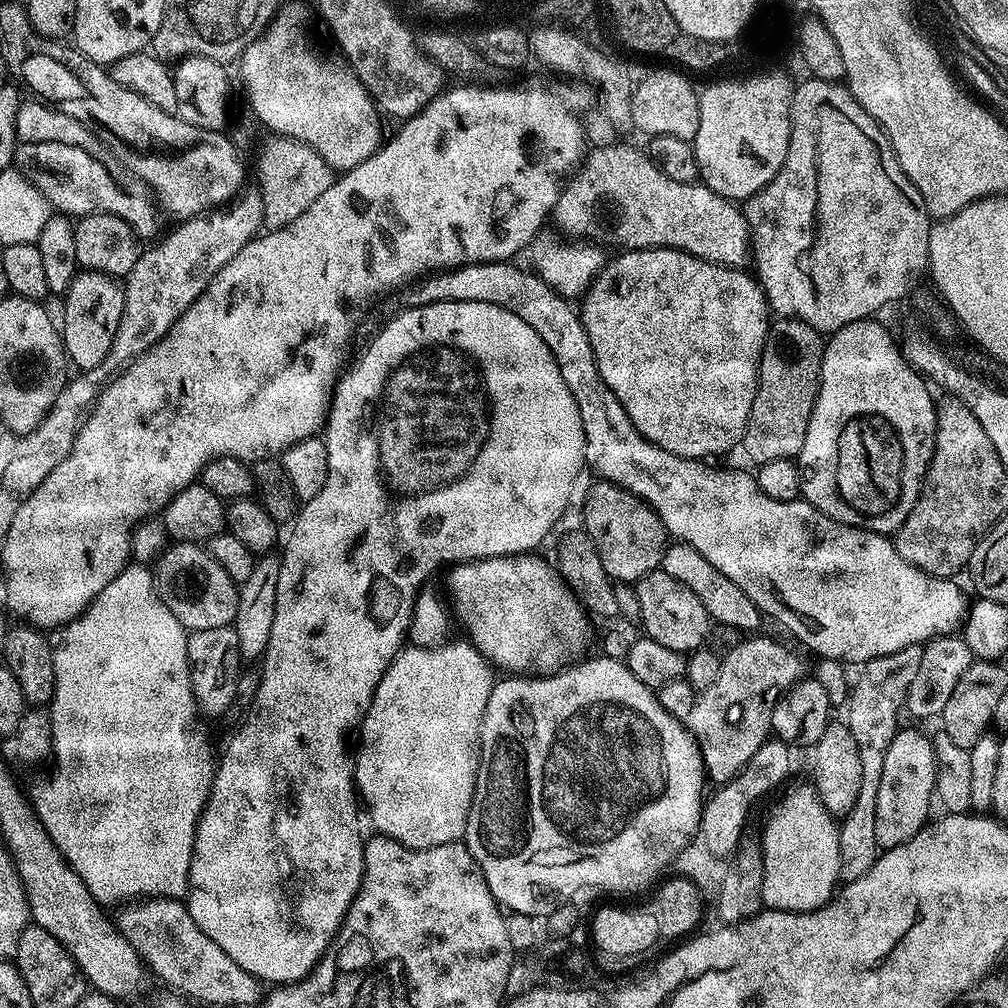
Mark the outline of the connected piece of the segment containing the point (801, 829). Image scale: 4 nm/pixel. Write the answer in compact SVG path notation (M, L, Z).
M815 787L796 789L777 808L762 835L764 908L774 912L816 912L833 899L840 880L839 837L837 821L822 806Z

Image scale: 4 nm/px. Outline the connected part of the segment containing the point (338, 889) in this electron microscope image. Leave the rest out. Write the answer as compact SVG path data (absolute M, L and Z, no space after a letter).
M490 302L417 303L415 307L398 313L369 342L360 361L343 373L341 384L337 387L326 418L328 477L313 500L303 501L283 541L284 552L280 556L278 570L278 598L274 602L274 626L270 626L270 642L259 665L256 709L229 738L224 753L221 756L219 753L212 777L212 791L196 822L186 893L190 918L194 918L202 934L218 942L218 946L222 946L222 950L226 950L226 954L230 954L230 958L242 966L242 970L261 982L269 980L272 986L294 984L311 972L331 944L352 899L358 894L364 873L365 837L360 836L360 820L356 817L358 789L354 779L354 756L350 748L348 752L348 735L351 732L353 735L354 729L363 721L374 698L374 690L378 682L382 682L382 674L386 674L388 667L396 661L396 655L405 647L412 627L412 611L416 609L416 597L420 595L420 589L429 583L428 575L443 560L487 560L489 556L518 556L539 549L536 547L563 518L572 500L576 479L580 471L586 468L582 414L578 414L578 402L574 402L570 386L566 386L566 381L562 379L562 370L558 370L558 362L550 346L538 338L529 324L522 322L518 314Z

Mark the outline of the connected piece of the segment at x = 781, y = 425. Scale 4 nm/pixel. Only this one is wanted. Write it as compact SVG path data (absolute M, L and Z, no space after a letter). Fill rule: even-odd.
M791 318L771 321L760 355L760 380L756 383L754 402L742 441L742 449L753 460L753 465L799 457L820 389L825 343L825 337L806 322Z

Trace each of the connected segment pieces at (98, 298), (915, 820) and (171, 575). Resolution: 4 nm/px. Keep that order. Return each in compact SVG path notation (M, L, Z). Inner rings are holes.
M80 270L68 285L68 291L63 300L62 339L67 359L73 365L76 363L77 369L80 370L98 366L98 362L102 362L102 358L106 358L110 354L114 334L118 330L118 322L122 318L123 287L104 272Z
M901 727L886 750L882 779L878 781L878 818L874 829L876 847L887 850L905 844L929 823L928 807L934 804L936 758L932 741L916 728Z
M177 541L161 553L156 567L154 578L161 600L187 631L225 628L235 621L239 587L205 547L193 541Z

